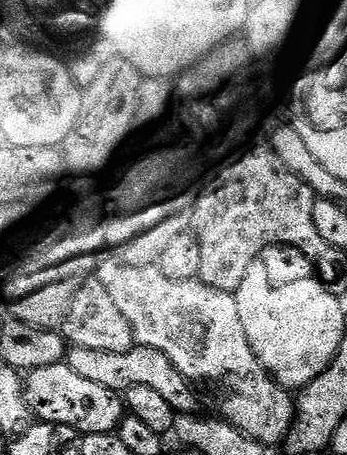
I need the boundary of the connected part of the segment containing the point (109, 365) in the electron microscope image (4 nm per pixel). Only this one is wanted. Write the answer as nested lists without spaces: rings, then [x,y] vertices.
[[[137,346],[126,355],[116,355],[85,348],[72,348],[67,353],[66,362],[79,377],[104,386],[116,395],[124,396],[134,389],[155,390],[173,406],[177,415],[189,416],[199,413],[198,398],[192,390],[193,385],[161,351]]]

